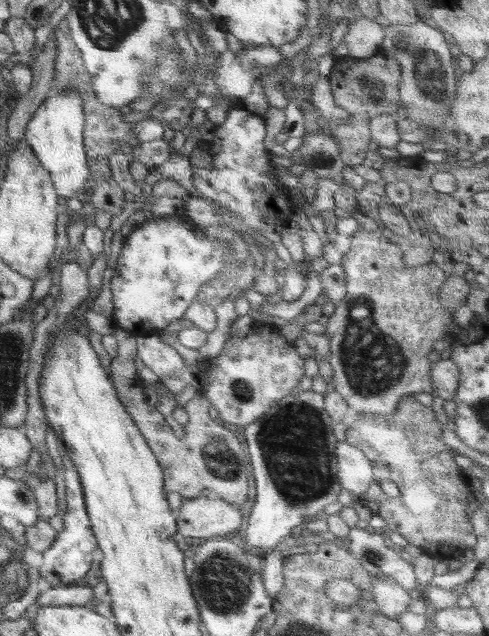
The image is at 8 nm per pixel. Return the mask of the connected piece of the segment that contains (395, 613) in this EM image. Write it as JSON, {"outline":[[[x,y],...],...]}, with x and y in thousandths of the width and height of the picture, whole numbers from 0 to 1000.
{"outline":[[[767,909],[757,936],[763,945],[773,951],[779,964],[787,965],[796,973],[812,975],[820,964],[828,964],[836,958],[840,937],[814,917],[804,912],[779,912]]]}

